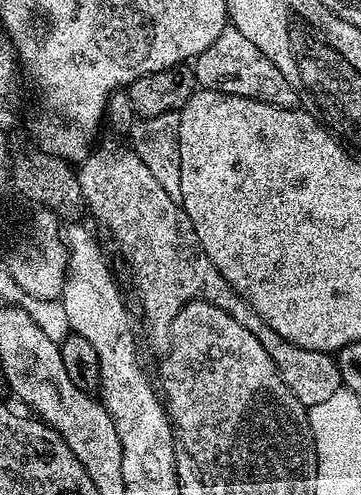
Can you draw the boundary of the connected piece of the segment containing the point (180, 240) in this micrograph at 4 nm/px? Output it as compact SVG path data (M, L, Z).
M130 150L98 152L88 156L78 165L80 189L86 207L89 210L91 207L92 214L111 231L120 254L127 259L127 264L131 267L131 280L135 283L135 292L139 295L140 306L143 307L143 320L147 323L152 338L166 341L173 318L177 318L179 311L193 300L207 300L211 304L216 304L221 310L225 310L225 314L229 314L237 322L241 322L241 326L245 326L245 330L249 330L249 334L253 334L253 338L257 338L257 342L265 346L285 386L304 408L310 410L313 406L317 406L317 402L325 402L325 398L333 398L341 388L336 357L325 352L314 352L293 346L285 338L281 338L281 334L277 334L277 330L273 330L269 322L265 322L265 318L261 318L261 314L257 314L257 310L249 306L249 302L245 302L231 289L229 282L221 278L219 271L203 253L197 234L193 230L193 222L189 222L182 203L176 197L170 196L161 186L161 182L157 182L157 178L149 174L149 166L141 162L139 155Z

